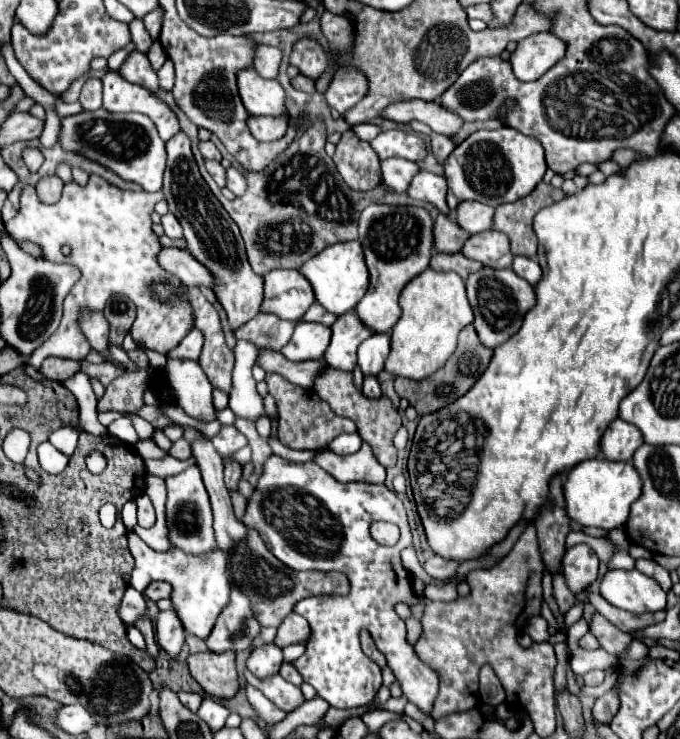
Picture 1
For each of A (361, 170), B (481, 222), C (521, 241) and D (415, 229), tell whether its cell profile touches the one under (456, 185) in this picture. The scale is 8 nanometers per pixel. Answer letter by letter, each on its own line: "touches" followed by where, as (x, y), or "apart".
A: apart
B: touches (473, 200)
C: touches (521, 197)
D: apart

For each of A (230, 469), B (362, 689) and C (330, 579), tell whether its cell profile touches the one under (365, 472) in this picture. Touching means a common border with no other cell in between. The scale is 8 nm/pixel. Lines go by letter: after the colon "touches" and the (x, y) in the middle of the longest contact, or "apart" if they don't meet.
A: apart
B: touches (340, 480)
C: apart

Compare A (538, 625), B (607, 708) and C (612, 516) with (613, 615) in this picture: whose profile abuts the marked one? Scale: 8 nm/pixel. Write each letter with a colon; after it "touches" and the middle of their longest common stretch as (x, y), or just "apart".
A: apart
B: apart
C: apart

